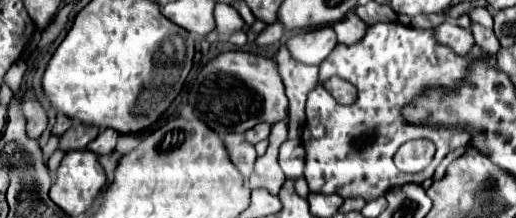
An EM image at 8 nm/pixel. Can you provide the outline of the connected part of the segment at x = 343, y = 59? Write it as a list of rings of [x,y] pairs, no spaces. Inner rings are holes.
[[[399,21],[389,23],[375,23],[367,27],[365,37],[359,43],[343,45],[337,43],[337,47],[329,53],[329,57],[319,65],[319,83],[307,97],[307,121],[303,131],[303,147],[307,151],[305,157],[305,179],[309,183],[309,189],[313,193],[323,195],[341,195],[341,197],[363,197],[365,201],[383,197],[387,189],[399,187],[409,183],[409,175],[399,171],[393,163],[395,151],[409,139],[431,139],[437,145],[437,157],[435,165],[453,149],[467,147],[469,131],[465,127],[455,125],[415,125],[409,123],[403,117],[403,107],[415,103],[415,97],[425,95],[429,89],[443,89],[447,93],[457,93],[459,85],[467,79],[467,59],[463,55],[457,55],[447,45],[441,45],[435,41],[433,29],[417,29],[403,25]],[[329,77],[343,77],[345,81],[353,83],[357,87],[357,101],[353,105],[337,105],[335,99],[327,93],[323,87],[323,81]]]

